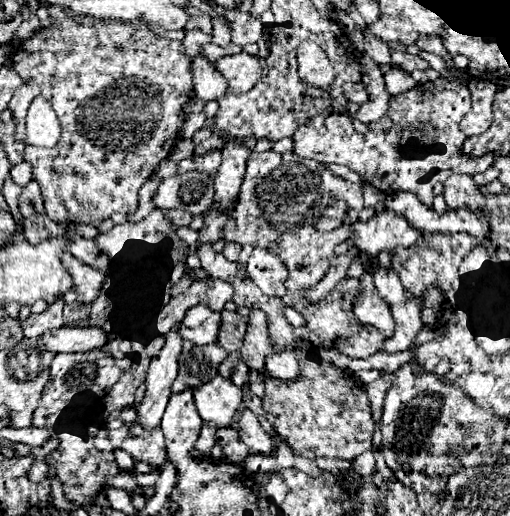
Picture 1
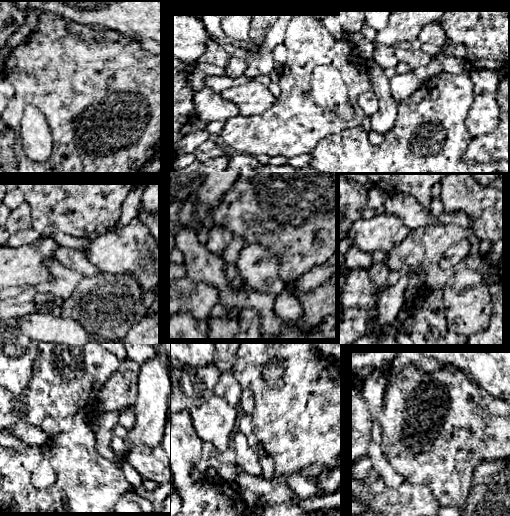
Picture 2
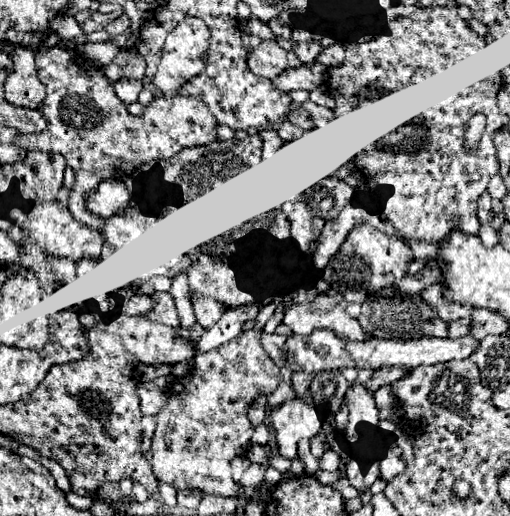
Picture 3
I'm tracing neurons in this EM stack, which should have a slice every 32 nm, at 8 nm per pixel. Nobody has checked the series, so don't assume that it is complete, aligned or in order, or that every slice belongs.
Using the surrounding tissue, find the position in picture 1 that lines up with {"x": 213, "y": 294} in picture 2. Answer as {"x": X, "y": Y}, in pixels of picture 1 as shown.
{"x": 227, "y": 291}

